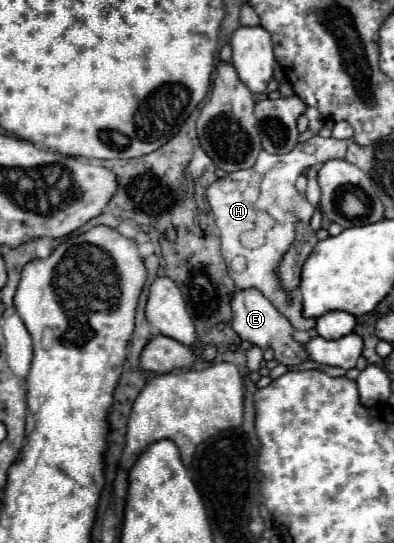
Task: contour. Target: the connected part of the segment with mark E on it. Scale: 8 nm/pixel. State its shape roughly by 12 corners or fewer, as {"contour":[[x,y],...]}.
{"contour":[[261,291],[233,293],[233,331],[281,365],[307,353],[293,325]]}

